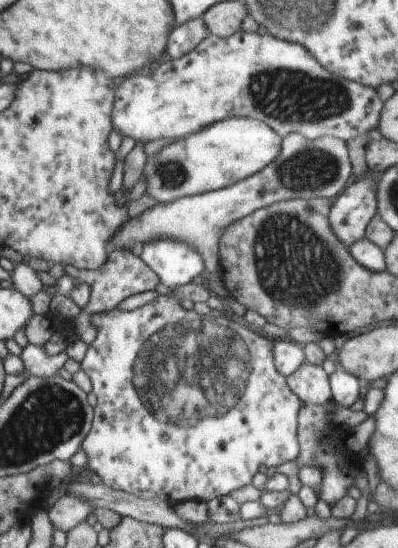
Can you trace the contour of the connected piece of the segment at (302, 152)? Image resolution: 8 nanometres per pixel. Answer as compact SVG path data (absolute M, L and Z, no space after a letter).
M297 132L282 138L280 154L267 166L236 184L199 194L185 196L171 203L157 204L143 211L112 237L115 250L129 249L135 243L146 244L157 240L175 240L195 246L205 261L209 273L220 273L220 237L227 226L239 221L259 208L283 201L301 198L333 199L349 184L352 163L346 141L333 136L321 136L308 140Z

